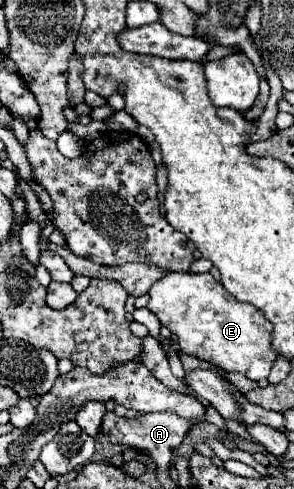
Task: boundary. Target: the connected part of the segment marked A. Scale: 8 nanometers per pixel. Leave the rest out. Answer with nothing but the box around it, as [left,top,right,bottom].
[102,412,194,466]

